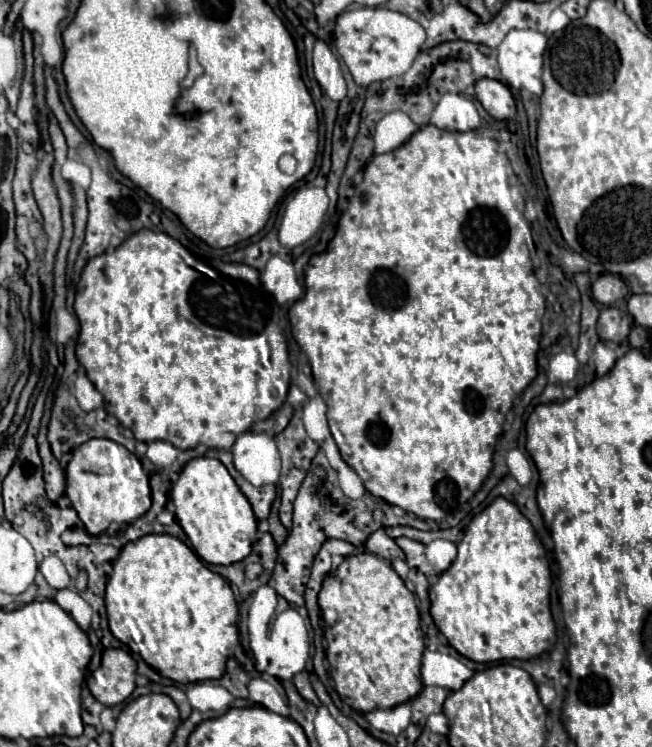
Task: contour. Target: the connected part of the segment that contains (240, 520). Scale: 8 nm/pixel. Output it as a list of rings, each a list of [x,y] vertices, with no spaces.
[[[216,458],[190,460],[180,478],[172,486],[170,498],[176,508],[176,520],[186,532],[194,552],[208,564],[234,564],[244,560],[256,538],[256,516],[240,488],[228,474],[226,466]]]

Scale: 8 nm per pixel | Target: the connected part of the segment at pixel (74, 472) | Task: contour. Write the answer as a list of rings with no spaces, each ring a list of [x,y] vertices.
[[[92,438],[72,452],[66,468],[66,496],[92,536],[104,532],[112,522],[140,518],[152,505],[150,477],[142,470],[140,460],[122,444],[106,438]]]

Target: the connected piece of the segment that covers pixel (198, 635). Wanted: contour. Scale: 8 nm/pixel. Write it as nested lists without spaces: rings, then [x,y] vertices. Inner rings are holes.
[[[148,534],[128,542],[114,562],[104,600],[112,634],[164,678],[180,684],[222,678],[226,660],[234,654],[238,644],[238,604],[230,584],[220,574],[208,570],[204,562],[176,536]]]

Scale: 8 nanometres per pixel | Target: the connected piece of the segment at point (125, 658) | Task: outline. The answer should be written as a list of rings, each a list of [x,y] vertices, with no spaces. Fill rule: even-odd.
[[[108,648],[102,664],[91,673],[86,685],[92,696],[104,706],[124,702],[136,688],[136,661],[122,648]]]

